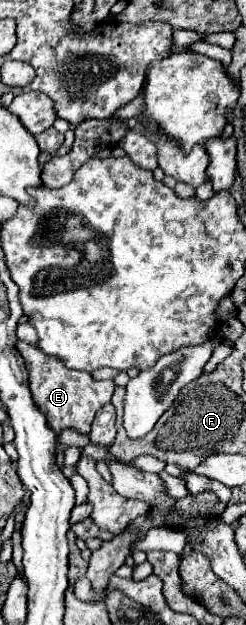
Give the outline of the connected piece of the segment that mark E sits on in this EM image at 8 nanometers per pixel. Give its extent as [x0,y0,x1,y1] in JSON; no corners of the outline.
[16,340,114,448]

